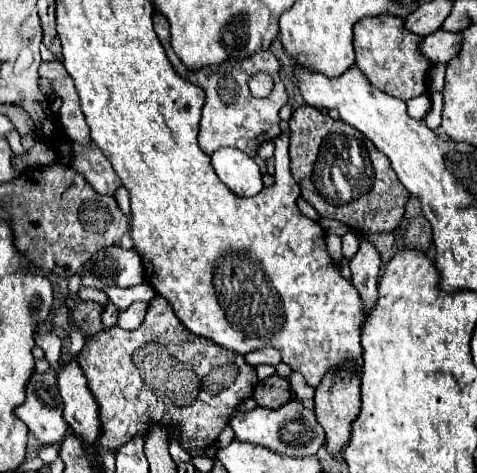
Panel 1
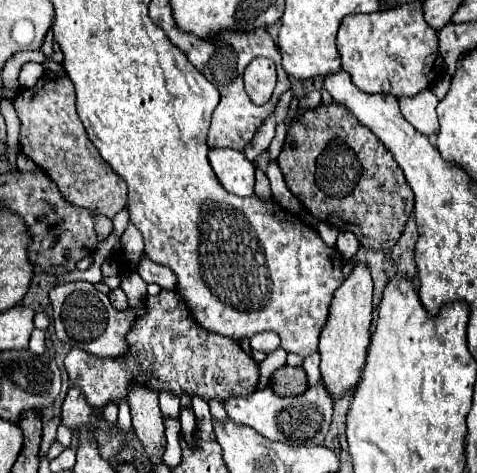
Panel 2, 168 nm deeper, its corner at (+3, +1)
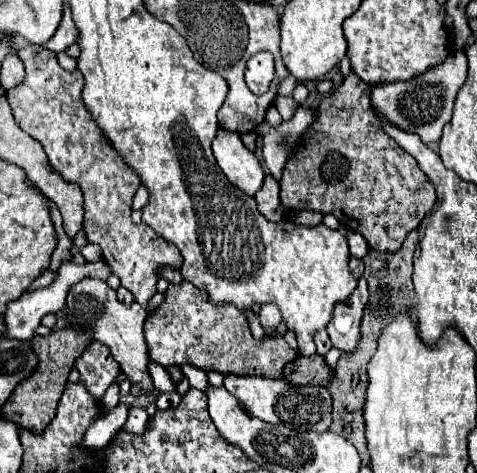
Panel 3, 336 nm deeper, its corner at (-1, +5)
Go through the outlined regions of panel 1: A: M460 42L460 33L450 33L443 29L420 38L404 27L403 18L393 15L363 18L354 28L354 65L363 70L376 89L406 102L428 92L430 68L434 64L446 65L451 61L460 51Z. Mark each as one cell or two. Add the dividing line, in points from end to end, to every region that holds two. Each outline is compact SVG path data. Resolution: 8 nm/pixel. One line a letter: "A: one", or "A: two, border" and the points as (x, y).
A: two, border (421, 38), (417, 49), (432, 65)

